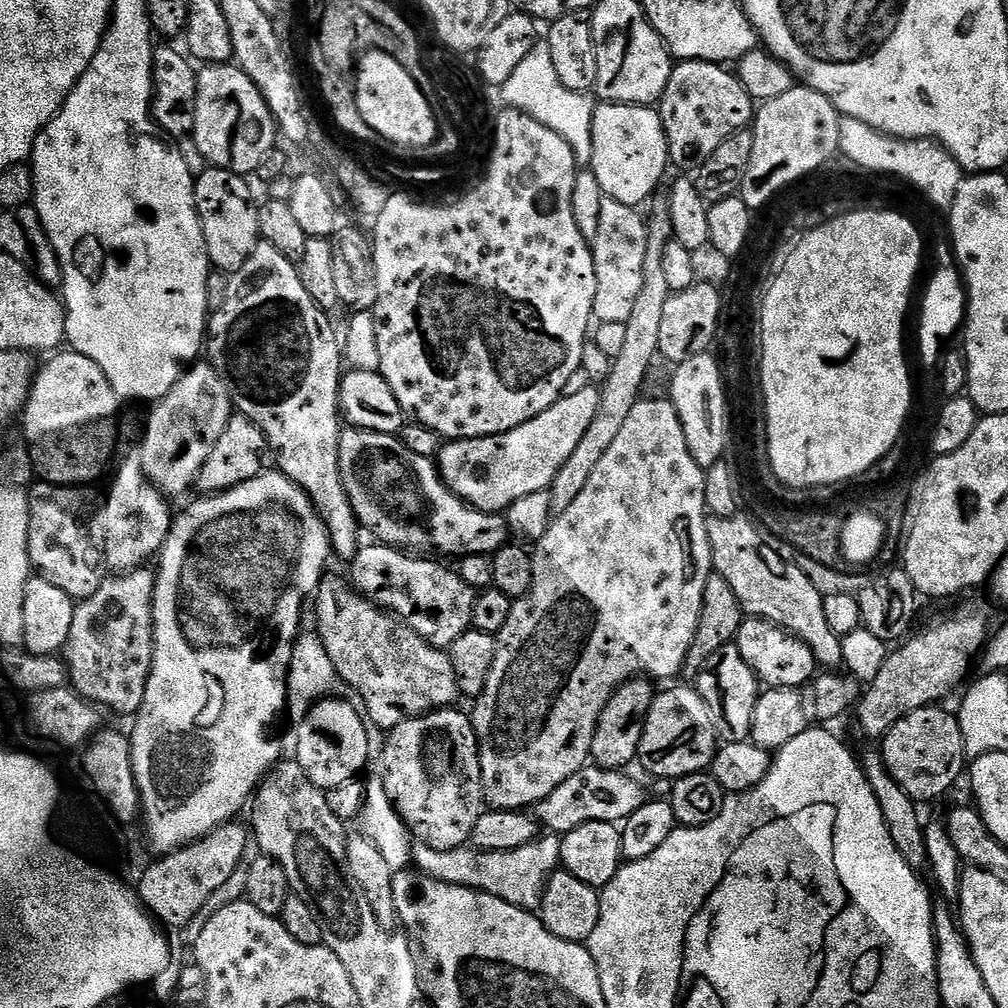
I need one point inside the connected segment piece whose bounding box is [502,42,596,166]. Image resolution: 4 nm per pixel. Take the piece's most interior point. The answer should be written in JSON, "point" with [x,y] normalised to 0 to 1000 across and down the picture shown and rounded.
{"point":[530,87]}

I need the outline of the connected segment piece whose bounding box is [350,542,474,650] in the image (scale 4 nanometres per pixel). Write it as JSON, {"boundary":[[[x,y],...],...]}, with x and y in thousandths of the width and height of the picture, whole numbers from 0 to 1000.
{"boundary":[[[369,538],[369,541],[367,541],[366,544],[365,541],[358,543],[357,547],[353,549],[351,555],[348,557],[348,560],[350,559],[349,571],[347,570],[348,578],[351,580],[354,587],[364,591],[366,595],[371,596],[376,603],[380,603],[396,611],[397,614],[408,621],[414,629],[416,629],[419,633],[426,635],[431,642],[441,645],[447,644],[448,638],[450,638],[460,627],[465,626],[465,624],[468,623],[470,583],[456,571],[455,566],[448,564],[447,567],[447,565],[440,560],[432,560],[429,556],[412,556],[409,552],[412,551],[406,550],[404,547],[398,546],[396,543],[386,542],[380,538]]]}

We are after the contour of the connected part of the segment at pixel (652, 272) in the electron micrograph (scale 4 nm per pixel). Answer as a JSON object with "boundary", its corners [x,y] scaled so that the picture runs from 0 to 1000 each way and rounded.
{"boundary":[[[661,212],[646,215],[643,218],[643,247],[641,248],[641,272],[637,282],[637,292],[633,294],[633,300],[629,302],[629,312],[625,312],[622,320],[621,343],[610,354],[607,373],[598,378],[595,390],[595,406],[589,413],[589,419],[585,421],[585,427],[577,433],[577,438],[573,438],[569,450],[562,456],[562,462],[552,472],[548,479],[548,501],[553,509],[561,506],[577,490],[581,478],[585,478],[585,470],[593,463],[593,458],[597,458],[597,453],[601,451],[601,446],[605,446],[605,441],[609,439],[609,435],[613,435],[617,423],[621,423],[621,415],[625,415],[625,409],[629,403],[637,396],[635,389],[639,385],[639,380],[643,377],[643,368],[647,365],[647,360],[655,353],[655,340],[657,339],[657,311],[661,305],[663,295],[668,288],[665,280],[661,280],[661,267],[657,258],[661,256],[661,244],[668,241],[667,220]]]}

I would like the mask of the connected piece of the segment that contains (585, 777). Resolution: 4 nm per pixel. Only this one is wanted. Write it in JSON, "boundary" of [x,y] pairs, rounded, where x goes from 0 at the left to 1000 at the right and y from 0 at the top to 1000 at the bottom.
{"boundary":[[[581,760],[576,766],[571,766],[554,784],[546,787],[541,794],[535,794],[530,800],[530,809],[537,818],[540,817],[547,826],[563,827],[570,823],[571,820],[579,816],[599,815],[611,817],[612,815],[622,815],[626,810],[641,797],[639,782],[626,770],[626,765],[614,762],[601,762],[598,760]]]}

